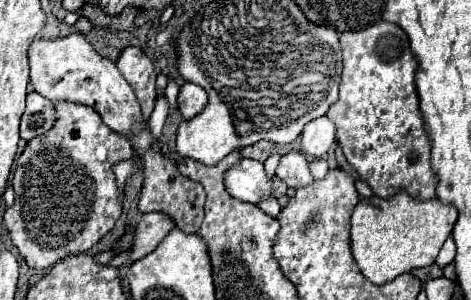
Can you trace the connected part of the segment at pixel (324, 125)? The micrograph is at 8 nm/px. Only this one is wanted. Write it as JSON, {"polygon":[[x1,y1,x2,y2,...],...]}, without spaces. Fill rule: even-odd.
{"polygon":[[318,117,304,127,302,153,308,157,322,157,336,141,336,127,328,117]]}

